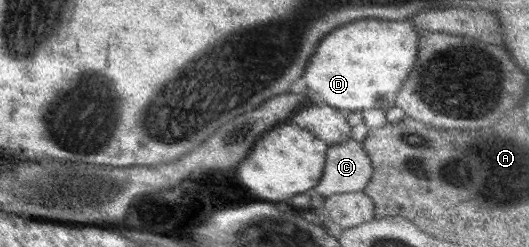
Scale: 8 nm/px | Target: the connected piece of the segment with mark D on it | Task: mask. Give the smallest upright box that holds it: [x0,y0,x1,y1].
[303,21,421,112]

